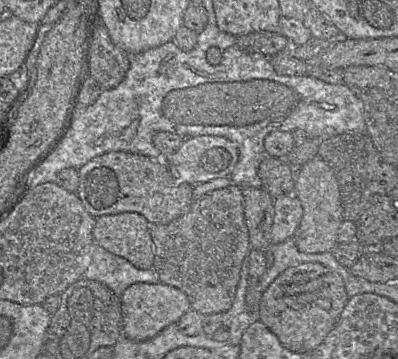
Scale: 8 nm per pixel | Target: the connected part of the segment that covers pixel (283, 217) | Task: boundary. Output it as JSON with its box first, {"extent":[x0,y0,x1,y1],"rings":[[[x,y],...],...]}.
{"extent":[271,195,303,244],"rings":[[[295,195],[275,198],[271,243],[279,244],[293,238],[302,218],[303,208]]]}

